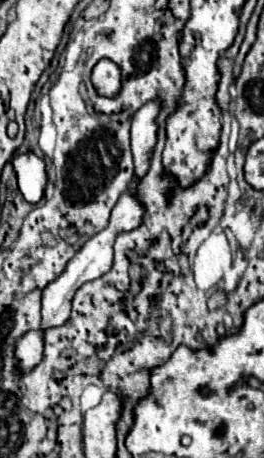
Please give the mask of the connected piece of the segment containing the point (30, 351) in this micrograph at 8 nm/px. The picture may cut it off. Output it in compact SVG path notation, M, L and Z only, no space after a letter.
M41 330L25 334L21 342L17 342L17 358L21 362L21 370L31 370L41 360Z

